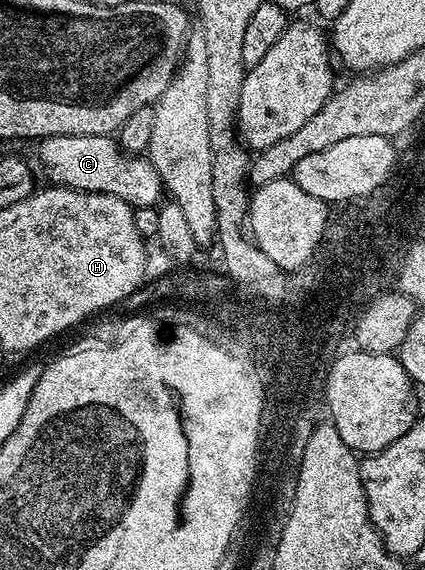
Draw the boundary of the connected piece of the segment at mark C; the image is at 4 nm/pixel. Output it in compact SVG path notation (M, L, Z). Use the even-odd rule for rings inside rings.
M56 135L36 144L37 159L50 184L76 191L94 191L119 197L130 207L157 207L162 202L163 186L159 173L144 154L122 150L113 135Z

